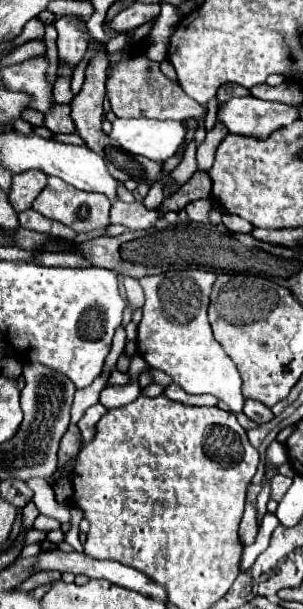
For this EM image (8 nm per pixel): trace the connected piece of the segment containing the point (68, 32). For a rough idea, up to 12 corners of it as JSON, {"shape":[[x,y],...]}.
{"shape":[[57,19],[59,59],[75,69],[87,51],[79,21]]}

